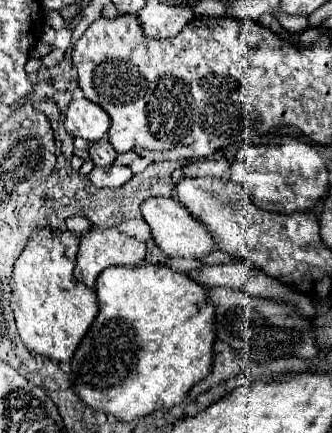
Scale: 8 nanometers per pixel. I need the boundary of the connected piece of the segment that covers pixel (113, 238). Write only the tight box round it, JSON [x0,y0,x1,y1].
[74,229,146,287]

